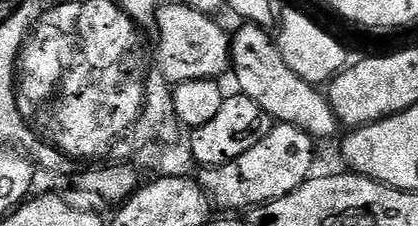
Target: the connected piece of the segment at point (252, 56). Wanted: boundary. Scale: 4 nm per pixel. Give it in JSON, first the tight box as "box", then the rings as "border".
{"box":[230,24,342,140],"border":[[[244,24],[241,27],[230,38],[230,70],[233,75],[236,73],[239,93],[250,96],[250,100],[277,123],[298,128],[314,140],[332,138],[342,130],[342,123],[336,119],[327,97],[312,83],[302,80],[302,76],[282,60],[282,52],[273,35],[271,38],[262,26]]]}

